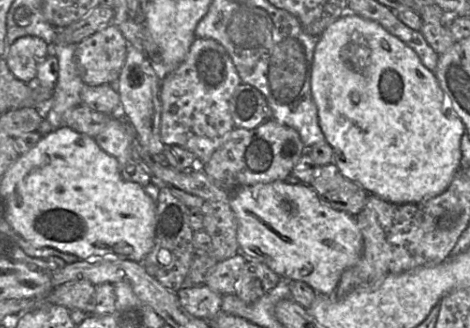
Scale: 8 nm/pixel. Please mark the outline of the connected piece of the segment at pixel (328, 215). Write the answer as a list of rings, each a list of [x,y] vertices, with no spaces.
[[[277,180],[242,187],[230,195],[230,206],[237,222],[240,253],[247,260],[265,264],[282,279],[308,284],[319,295],[333,297],[342,273],[354,266],[361,257],[363,239],[356,218],[324,205],[310,185],[290,185],[286,181]]]

